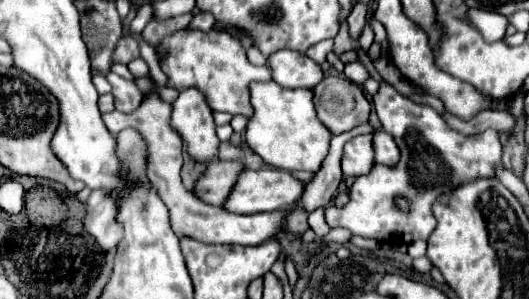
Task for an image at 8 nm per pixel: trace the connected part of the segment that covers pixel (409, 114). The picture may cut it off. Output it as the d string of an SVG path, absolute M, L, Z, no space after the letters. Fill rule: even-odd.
M380 81L380 89L374 95L374 109L378 113L378 119L382 123L382 129L394 137L398 143L402 157L396 167L386 167L386 165L374 165L368 175L362 175L354 181L350 187L350 199L344 207L326 207L326 223L334 227L344 227L350 229L352 235L376 239L382 243L402 243L410 245L418 239L428 239L430 233L436 227L436 219L432 215L432 203L442 197L442 193L448 193L452 187L464 181L472 181L476 177L494 177L494 165L502 163L502 143L498 137L498 131L484 131L478 135L462 135L454 133L454 129L448 127L448 123L442 119L436 109L424 103L414 103L408 97L400 95L390 83ZM402 195L410 201L410 211L400 211L394 205L394 197Z

